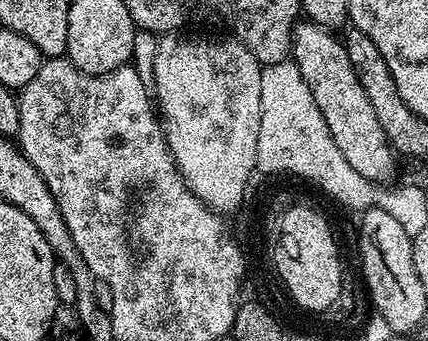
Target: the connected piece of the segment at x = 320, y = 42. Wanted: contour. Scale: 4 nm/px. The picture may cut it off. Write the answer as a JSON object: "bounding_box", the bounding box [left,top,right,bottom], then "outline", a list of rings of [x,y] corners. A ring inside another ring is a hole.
{"bounding_box":[292,20,396,183],"outline":[[[309,20],[295,25],[292,60],[300,68],[304,84],[312,88],[316,108],[320,108],[320,116],[324,116],[324,124],[328,124],[328,132],[332,132],[332,140],[336,140],[336,148],[340,148],[344,160],[348,160],[348,164],[369,182],[389,183],[386,181],[394,174],[396,151],[386,139],[384,128],[380,128],[380,120],[360,80],[356,80],[345,45],[330,34],[333,33],[327,27],[317,26]]]}

